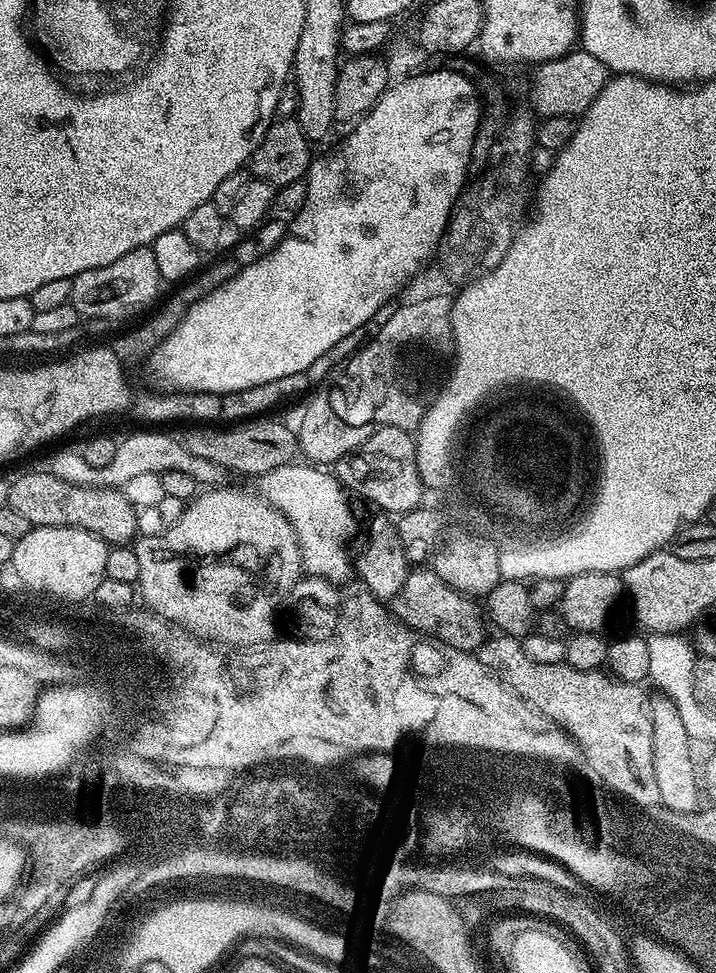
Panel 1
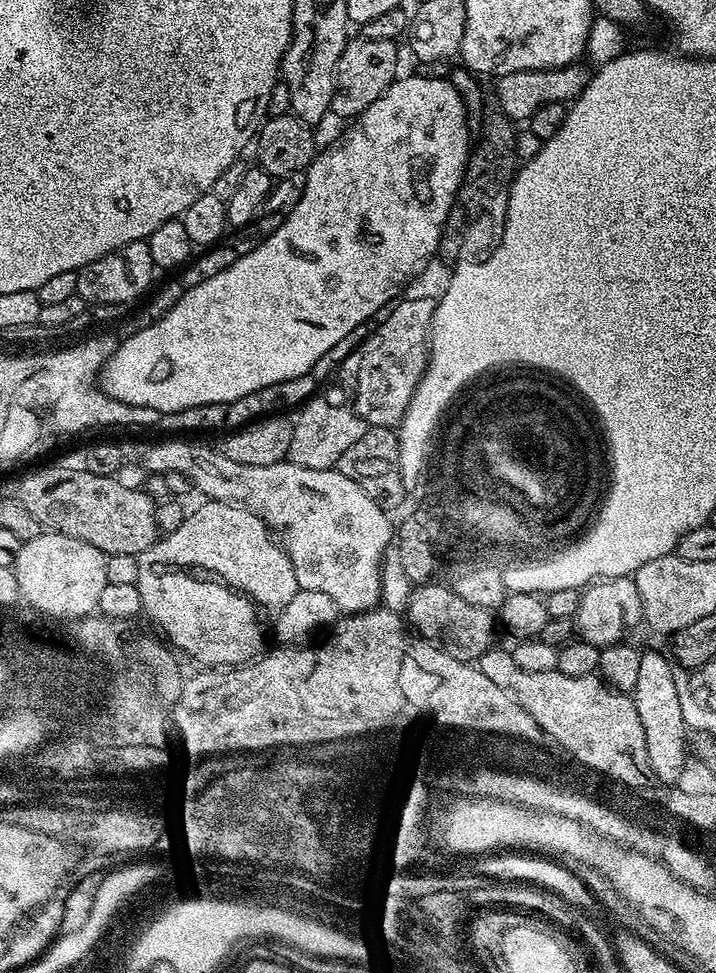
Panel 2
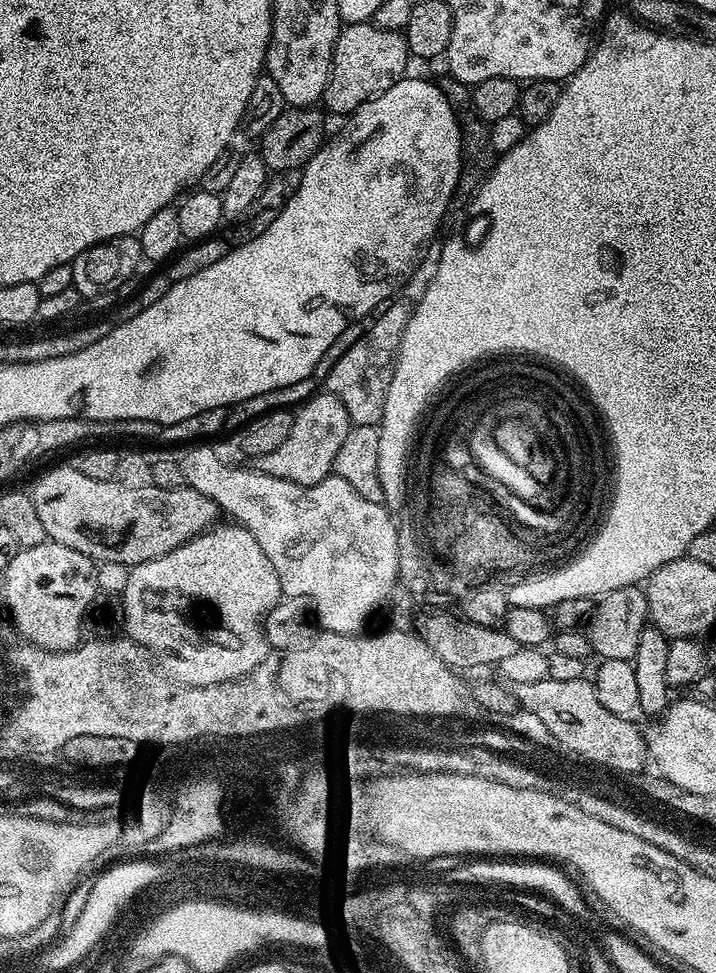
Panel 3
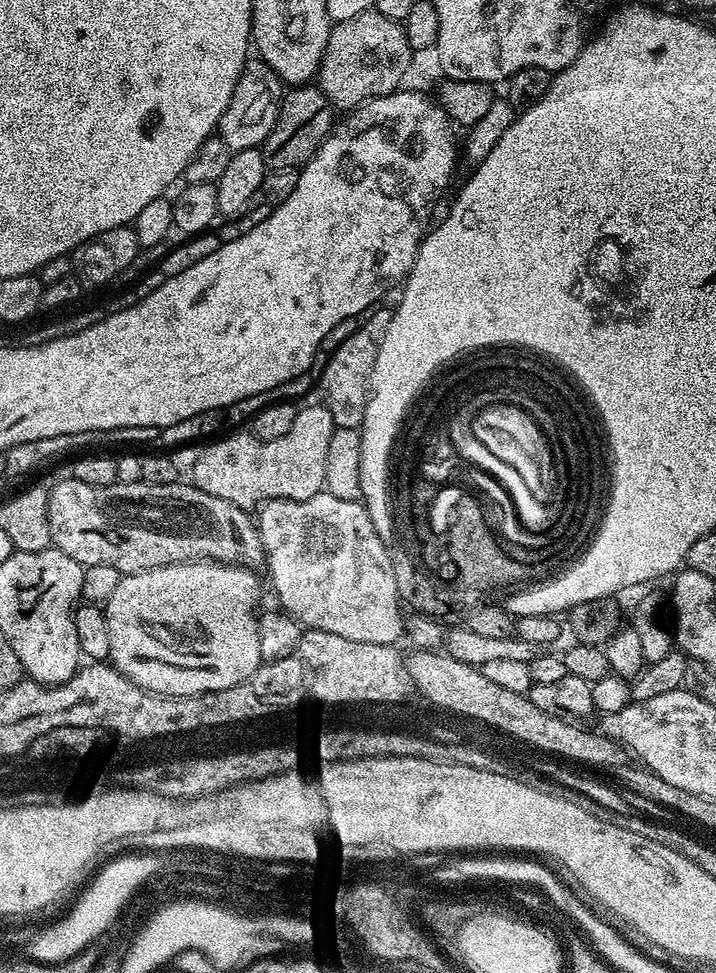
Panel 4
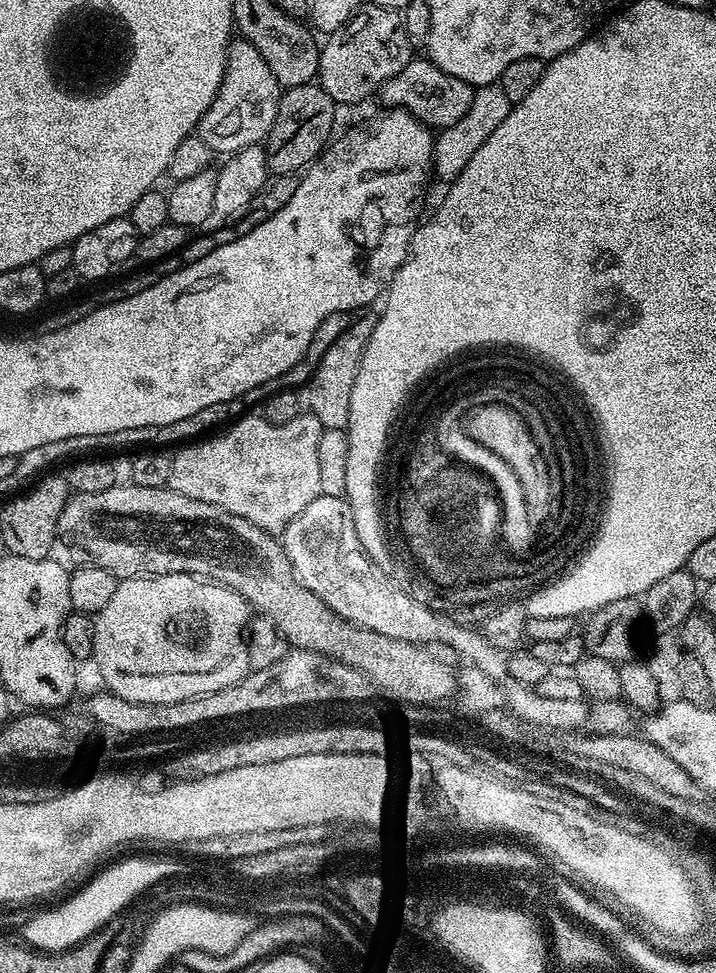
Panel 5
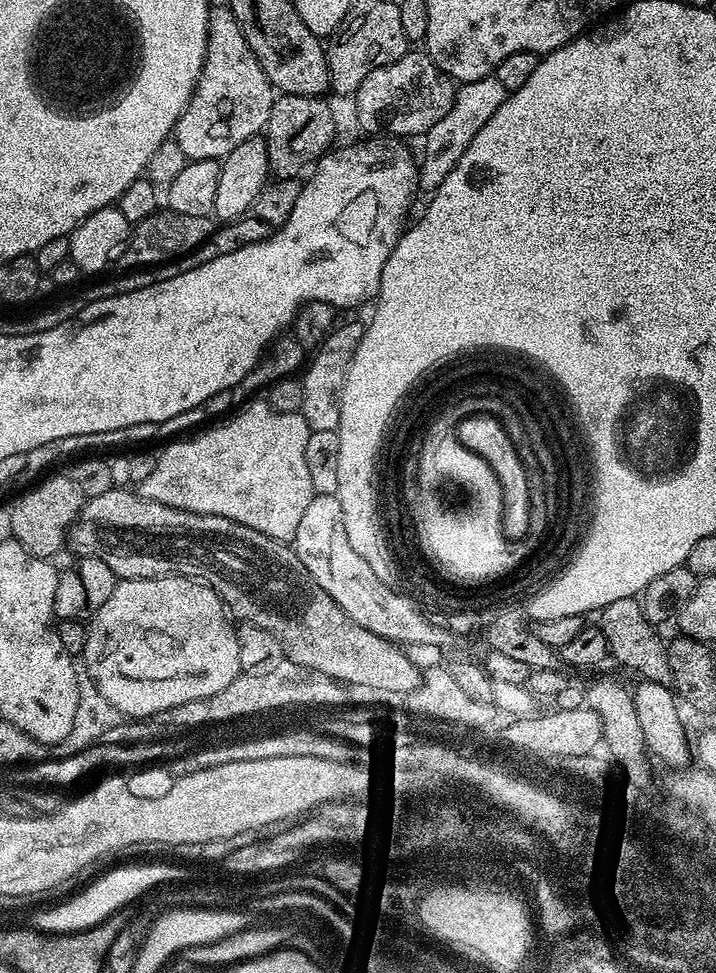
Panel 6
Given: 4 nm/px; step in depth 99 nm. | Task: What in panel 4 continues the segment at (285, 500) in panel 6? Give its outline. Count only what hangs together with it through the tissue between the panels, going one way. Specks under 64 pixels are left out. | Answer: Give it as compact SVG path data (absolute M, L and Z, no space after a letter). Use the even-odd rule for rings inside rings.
M313 402L296 413L294 423L282 438L259 440L248 430L233 431L225 440L216 438L192 464L191 483L214 498L226 498L234 506L255 509L266 500L305 500L325 491L326 454L330 434L336 429L330 410ZM253 507L253 508L252 508Z

